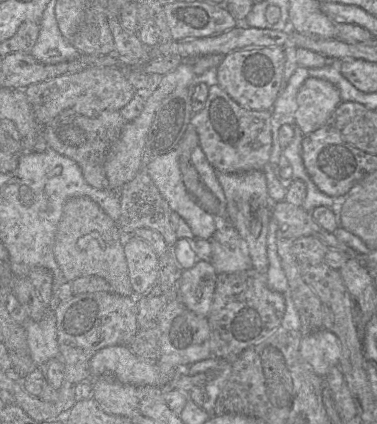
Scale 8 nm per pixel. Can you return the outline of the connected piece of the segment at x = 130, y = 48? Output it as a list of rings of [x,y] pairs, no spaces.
[[[117,18],[111,19],[110,30],[113,36],[115,52],[119,55],[119,60],[128,65],[128,68],[142,66],[150,60],[150,47],[145,46],[134,33],[124,30],[117,21]]]

